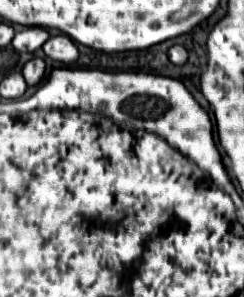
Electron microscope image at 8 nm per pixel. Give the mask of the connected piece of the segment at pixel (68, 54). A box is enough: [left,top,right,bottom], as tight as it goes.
[42,34,78,64]

